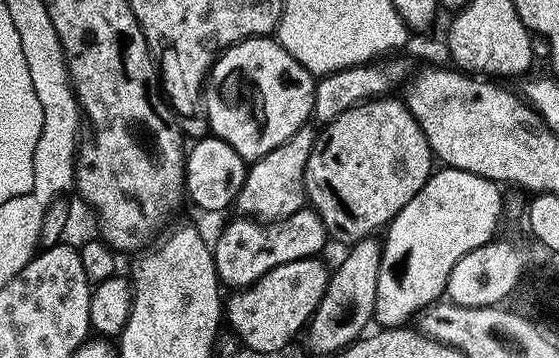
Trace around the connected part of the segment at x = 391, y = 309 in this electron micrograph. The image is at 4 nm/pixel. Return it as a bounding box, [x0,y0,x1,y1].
[373,167,501,328]

